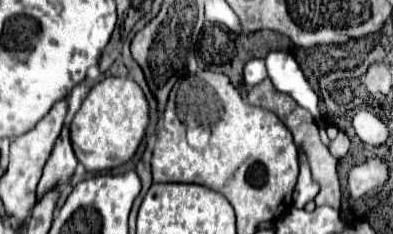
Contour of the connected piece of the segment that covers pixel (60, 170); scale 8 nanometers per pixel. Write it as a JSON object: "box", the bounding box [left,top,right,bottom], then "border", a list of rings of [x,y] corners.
{"box":[38,127,78,199],"border":[[[64,127],[56,145],[54,145],[54,151],[52,151],[52,155],[50,155],[46,167],[44,167],[44,175],[42,175],[40,185],[38,185],[38,199],[46,191],[50,191],[50,187],[68,183],[76,165],[78,165],[78,159],[76,159],[74,149],[72,149],[70,131],[68,131],[68,127]]]}

